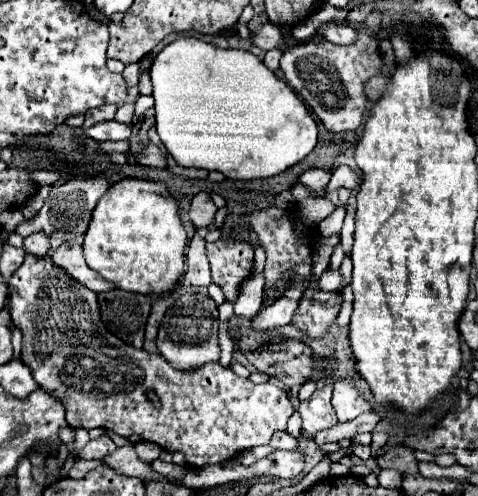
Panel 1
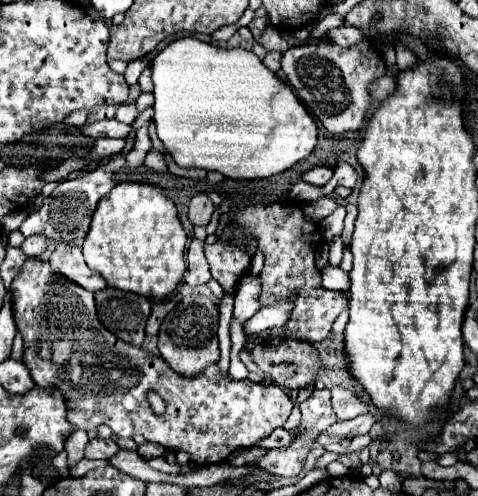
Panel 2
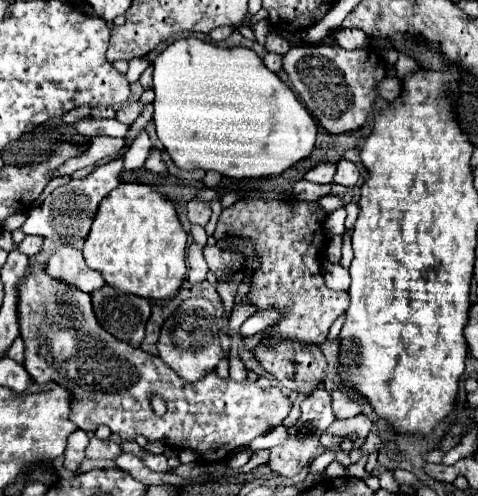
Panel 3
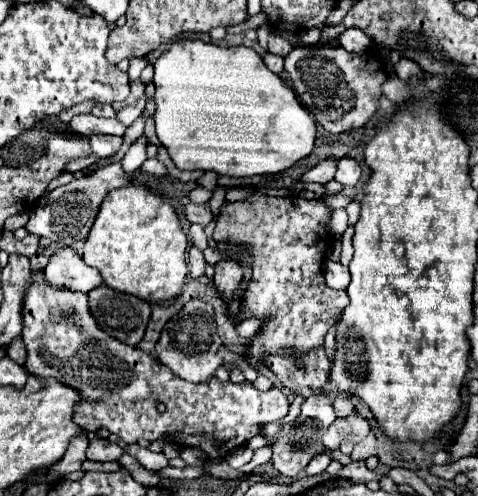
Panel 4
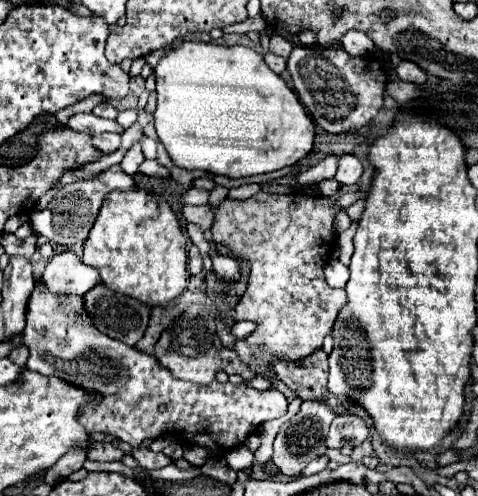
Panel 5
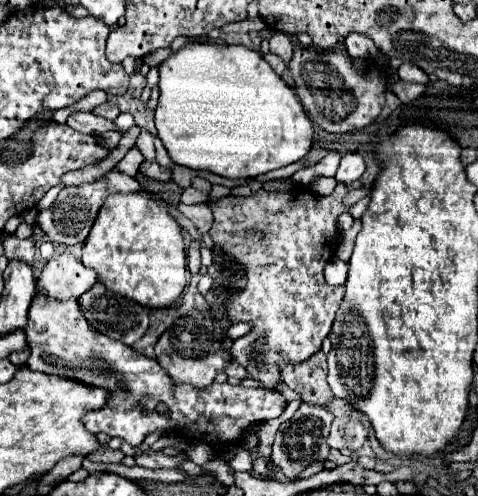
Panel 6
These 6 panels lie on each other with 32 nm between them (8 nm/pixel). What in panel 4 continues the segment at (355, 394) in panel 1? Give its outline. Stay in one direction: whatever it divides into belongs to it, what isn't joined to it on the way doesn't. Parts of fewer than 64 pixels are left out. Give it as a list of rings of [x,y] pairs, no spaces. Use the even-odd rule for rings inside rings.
[[[338,394],[336,402],[334,402],[334,410],[336,410],[336,416],[350,416],[350,414],[354,414],[354,404],[348,402],[346,396]]]

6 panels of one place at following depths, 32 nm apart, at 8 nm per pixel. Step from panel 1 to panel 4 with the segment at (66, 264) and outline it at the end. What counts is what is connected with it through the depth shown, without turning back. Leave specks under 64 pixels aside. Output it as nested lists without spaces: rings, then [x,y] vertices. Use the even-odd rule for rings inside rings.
[[[60,248],[56,254],[52,254],[48,266],[44,268],[44,276],[56,290],[84,294],[102,284],[100,272],[86,266],[82,256],[78,256],[72,248]]]

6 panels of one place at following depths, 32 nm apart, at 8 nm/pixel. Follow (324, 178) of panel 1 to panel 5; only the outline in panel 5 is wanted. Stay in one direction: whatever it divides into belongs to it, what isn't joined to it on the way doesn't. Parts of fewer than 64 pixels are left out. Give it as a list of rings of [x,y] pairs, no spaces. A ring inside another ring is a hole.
[[[328,154],[324,160],[320,160],[316,166],[304,170],[304,172],[298,172],[298,184],[300,186],[310,186],[310,184],[316,184],[324,178],[334,178],[336,174],[336,168],[338,168],[338,156],[336,154]]]

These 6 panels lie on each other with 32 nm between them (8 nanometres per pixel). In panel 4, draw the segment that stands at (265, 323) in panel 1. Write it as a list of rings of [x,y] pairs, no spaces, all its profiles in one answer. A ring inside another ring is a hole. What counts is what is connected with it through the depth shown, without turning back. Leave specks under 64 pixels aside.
[[[242,320],[238,326],[236,326],[236,334],[240,336],[240,338],[252,338],[252,334],[256,334],[256,330],[258,330],[258,320]]]

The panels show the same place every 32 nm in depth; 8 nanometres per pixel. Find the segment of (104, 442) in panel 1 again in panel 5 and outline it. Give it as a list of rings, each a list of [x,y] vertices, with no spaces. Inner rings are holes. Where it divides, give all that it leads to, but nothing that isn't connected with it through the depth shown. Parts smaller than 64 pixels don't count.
[[[96,442],[92,450],[88,450],[88,460],[96,460],[96,462],[114,462],[114,460],[122,460],[124,452],[116,446],[112,446],[110,442],[108,444],[102,444],[102,442]]]

